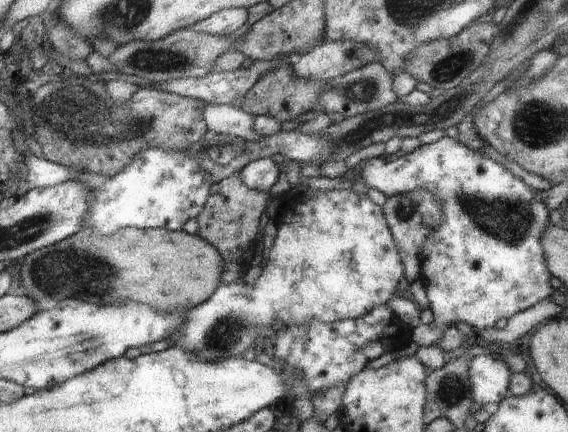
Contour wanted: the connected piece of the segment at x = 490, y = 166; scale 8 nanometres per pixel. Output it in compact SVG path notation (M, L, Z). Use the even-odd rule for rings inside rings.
M447 135L437 142L429 143L427 145L421 145L419 148L415 148L413 152L409 154L403 154L395 160L384 160L383 156L379 158L370 158L369 161L364 161L361 164L365 164L362 170L362 177L365 180L366 185L383 193L385 197L391 198L391 196L408 195L409 192L429 190L431 196L435 194L439 200L441 200L441 206L443 206L443 222L437 226L437 230L433 230L427 238L425 238L425 244L421 246L421 252L419 252L419 279L422 281L423 290L427 294L429 299L429 309L433 311L433 322L429 326L420 326L415 328L411 332L412 340L421 346L436 346L441 342L440 338L445 332L445 328L449 326L456 326L457 322L464 322L475 328L476 335L485 330L485 328L493 328L497 324L499 318L509 319L511 316L518 314L521 310L529 309L529 306L534 306L537 302L541 302L543 298L549 296L551 298L551 284L549 284L549 270L544 256L544 244L542 239L544 238L545 228L547 228L547 220L549 220L549 210L547 210L546 203L543 203L540 197L537 197L537 190L531 189L521 178L514 176L514 174L503 166L500 162L497 162L487 156L483 156L479 150L471 150L467 148L457 139L448 137Z

